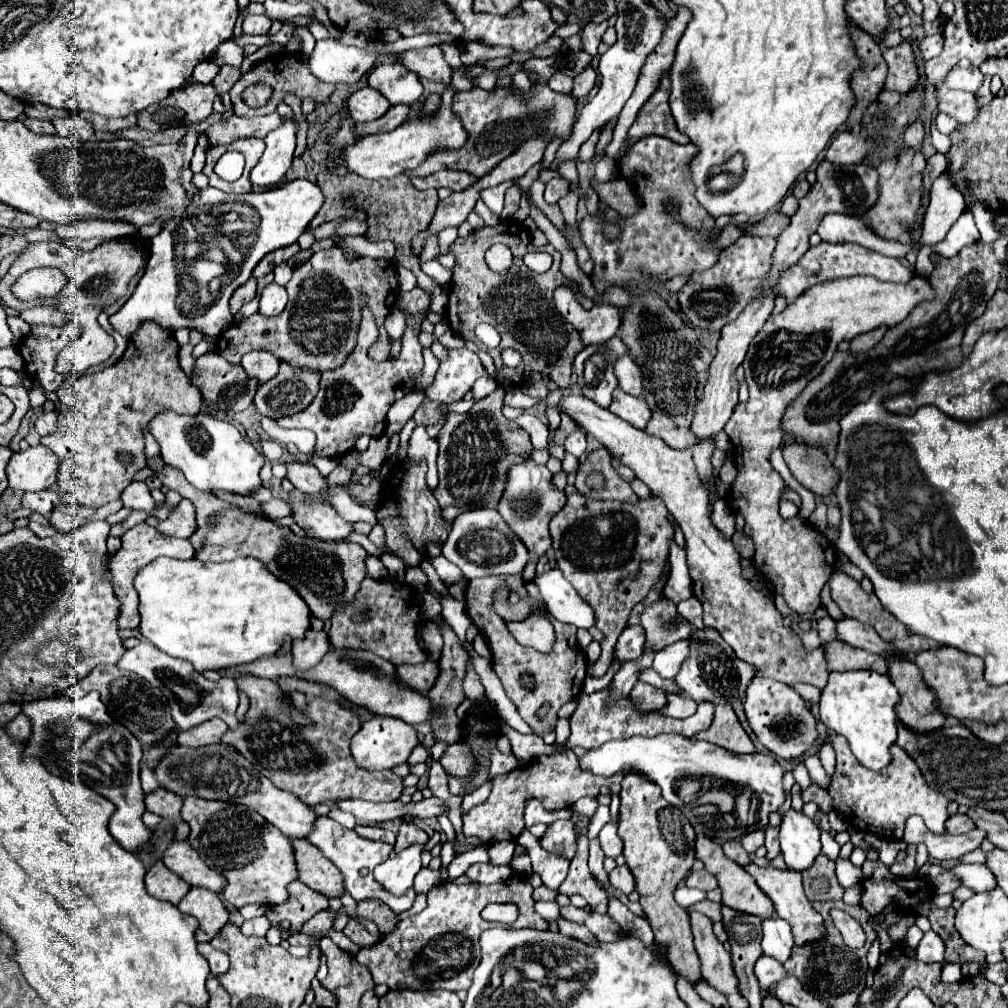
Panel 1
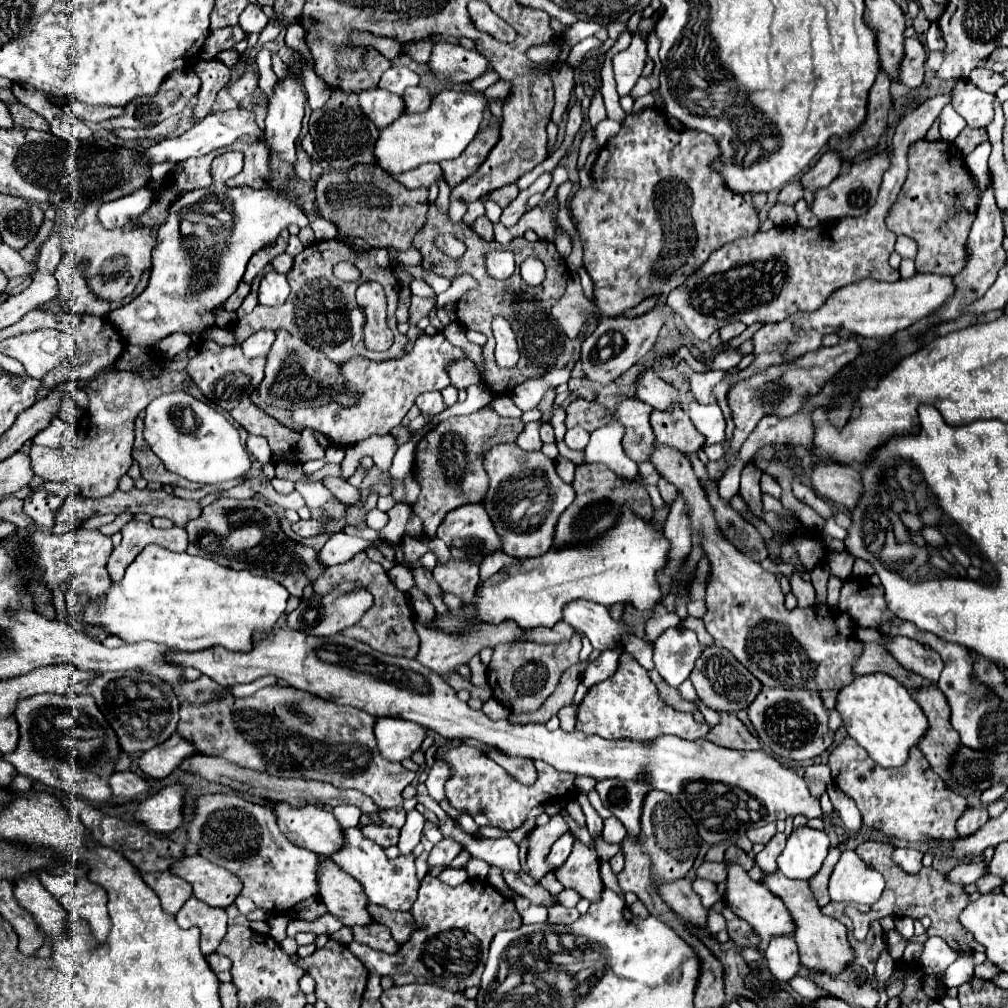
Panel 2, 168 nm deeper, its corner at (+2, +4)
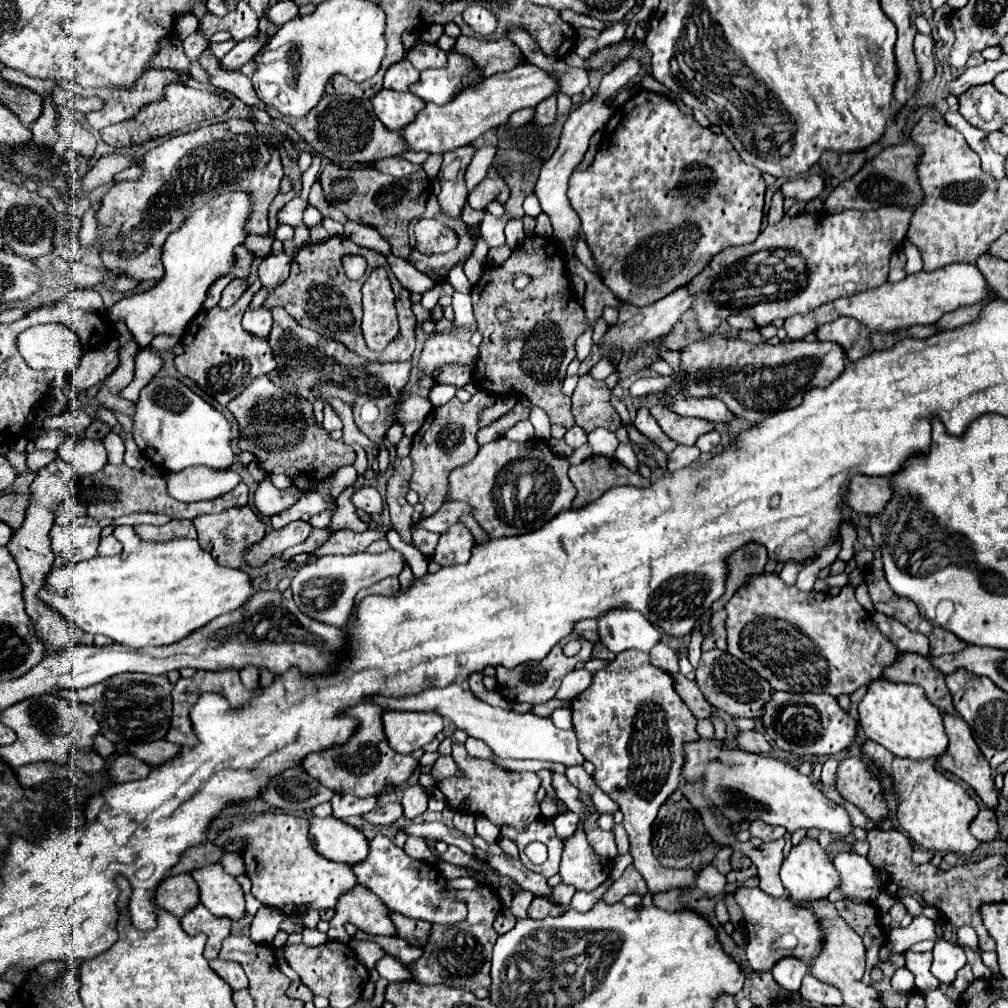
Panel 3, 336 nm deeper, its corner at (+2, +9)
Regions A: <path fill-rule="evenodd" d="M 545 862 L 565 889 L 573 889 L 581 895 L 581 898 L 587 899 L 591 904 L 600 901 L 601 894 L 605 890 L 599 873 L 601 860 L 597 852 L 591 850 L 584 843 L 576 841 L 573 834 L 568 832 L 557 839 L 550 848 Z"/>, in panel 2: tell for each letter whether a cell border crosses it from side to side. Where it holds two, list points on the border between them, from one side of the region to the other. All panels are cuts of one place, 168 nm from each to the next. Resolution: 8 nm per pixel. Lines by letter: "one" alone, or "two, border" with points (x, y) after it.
A: two, border (575, 840), (569, 855), (563, 863), (552, 870)

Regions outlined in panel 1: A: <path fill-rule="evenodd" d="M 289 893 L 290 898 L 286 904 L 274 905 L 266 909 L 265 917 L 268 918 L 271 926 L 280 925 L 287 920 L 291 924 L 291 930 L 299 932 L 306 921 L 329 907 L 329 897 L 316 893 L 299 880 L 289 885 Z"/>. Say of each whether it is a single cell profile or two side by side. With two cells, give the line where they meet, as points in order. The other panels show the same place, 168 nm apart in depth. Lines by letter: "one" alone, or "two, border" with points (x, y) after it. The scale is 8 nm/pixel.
A: one

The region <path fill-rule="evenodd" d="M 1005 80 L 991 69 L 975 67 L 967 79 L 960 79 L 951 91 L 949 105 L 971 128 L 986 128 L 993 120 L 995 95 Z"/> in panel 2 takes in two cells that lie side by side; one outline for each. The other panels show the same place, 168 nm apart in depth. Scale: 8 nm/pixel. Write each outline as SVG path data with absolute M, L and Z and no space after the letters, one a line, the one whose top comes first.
M975 67L970 72L968 81L978 89L985 93L997 94L998 89L1005 85L1005 80L998 73L994 73L991 69L984 69L982 67Z
M960 79L951 91L949 105L971 128L986 128L993 120L995 94L985 93L967 79Z

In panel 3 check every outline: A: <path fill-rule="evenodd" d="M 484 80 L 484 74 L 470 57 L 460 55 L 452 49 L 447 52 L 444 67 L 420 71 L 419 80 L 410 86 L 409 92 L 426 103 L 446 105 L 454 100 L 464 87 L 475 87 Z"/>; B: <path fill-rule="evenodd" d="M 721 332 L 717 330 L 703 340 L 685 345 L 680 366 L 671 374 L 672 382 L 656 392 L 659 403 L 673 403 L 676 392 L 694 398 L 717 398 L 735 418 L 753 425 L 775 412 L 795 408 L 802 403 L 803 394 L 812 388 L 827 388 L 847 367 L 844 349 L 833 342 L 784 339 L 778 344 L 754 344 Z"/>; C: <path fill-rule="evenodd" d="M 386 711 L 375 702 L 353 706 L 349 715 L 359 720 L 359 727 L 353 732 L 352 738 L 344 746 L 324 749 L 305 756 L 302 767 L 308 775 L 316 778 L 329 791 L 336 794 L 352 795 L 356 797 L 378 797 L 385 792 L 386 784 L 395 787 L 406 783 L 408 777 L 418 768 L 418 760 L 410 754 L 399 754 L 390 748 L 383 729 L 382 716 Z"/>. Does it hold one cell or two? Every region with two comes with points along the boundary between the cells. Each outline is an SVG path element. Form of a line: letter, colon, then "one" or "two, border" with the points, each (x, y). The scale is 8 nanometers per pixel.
A: one
B: one
C: one

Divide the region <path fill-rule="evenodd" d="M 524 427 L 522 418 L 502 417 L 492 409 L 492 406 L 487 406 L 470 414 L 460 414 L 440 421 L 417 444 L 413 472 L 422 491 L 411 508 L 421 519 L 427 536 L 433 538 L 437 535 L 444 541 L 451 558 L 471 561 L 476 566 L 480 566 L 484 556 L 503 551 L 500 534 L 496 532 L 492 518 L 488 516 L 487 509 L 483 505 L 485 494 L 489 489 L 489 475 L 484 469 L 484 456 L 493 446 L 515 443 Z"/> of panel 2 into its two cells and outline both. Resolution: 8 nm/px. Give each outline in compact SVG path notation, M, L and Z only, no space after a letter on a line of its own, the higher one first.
M487 406L470 414L440 421L419 441L413 472L422 491L411 508L421 519L427 536L436 536L439 525L452 509L464 504L484 502L489 489L489 475L484 469L485 453L498 444L515 443L524 427L522 418L502 417L492 406Z
M469 503L452 509L439 525L436 535L448 546L451 558L471 561L476 566L482 564L484 556L503 551L500 534L496 532L492 518L488 516L483 503Z

